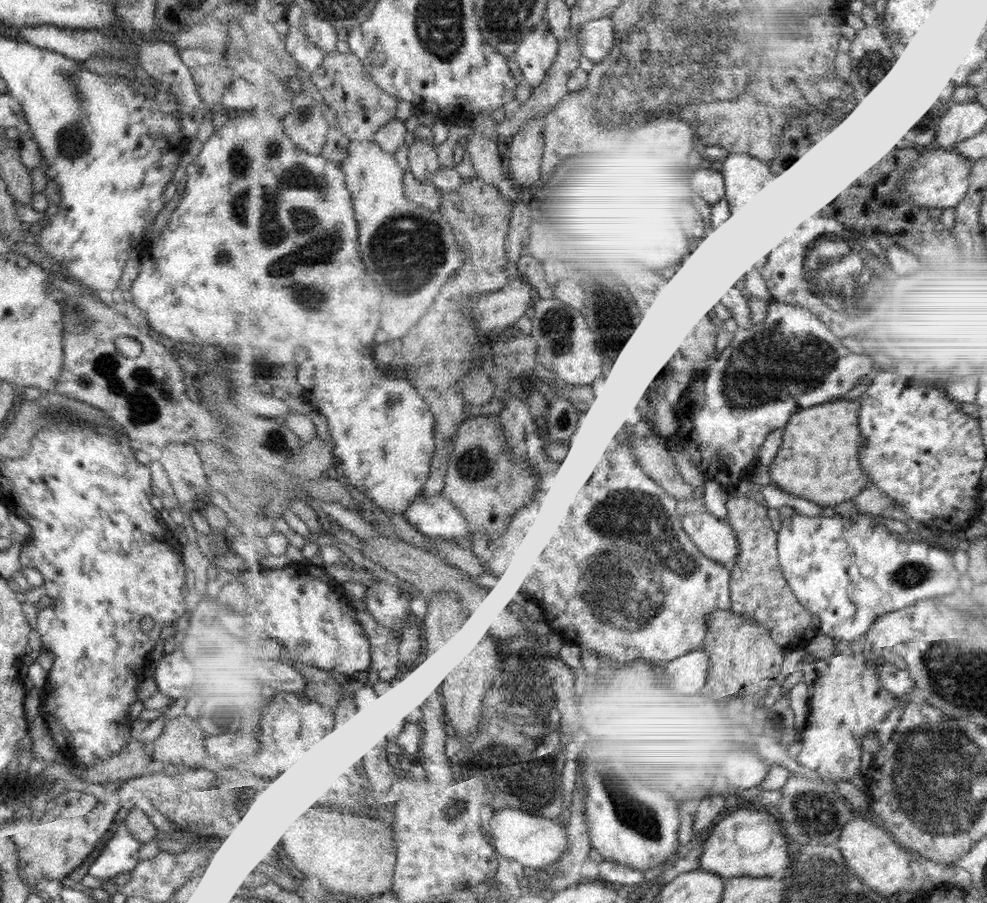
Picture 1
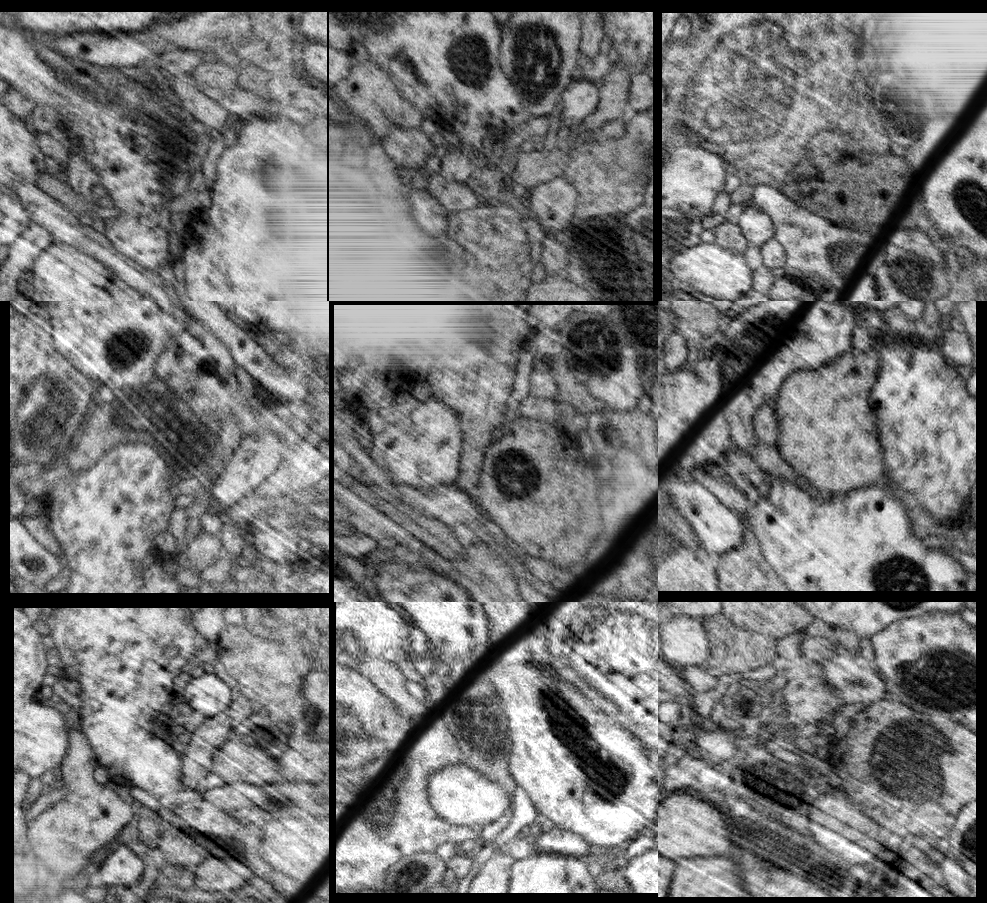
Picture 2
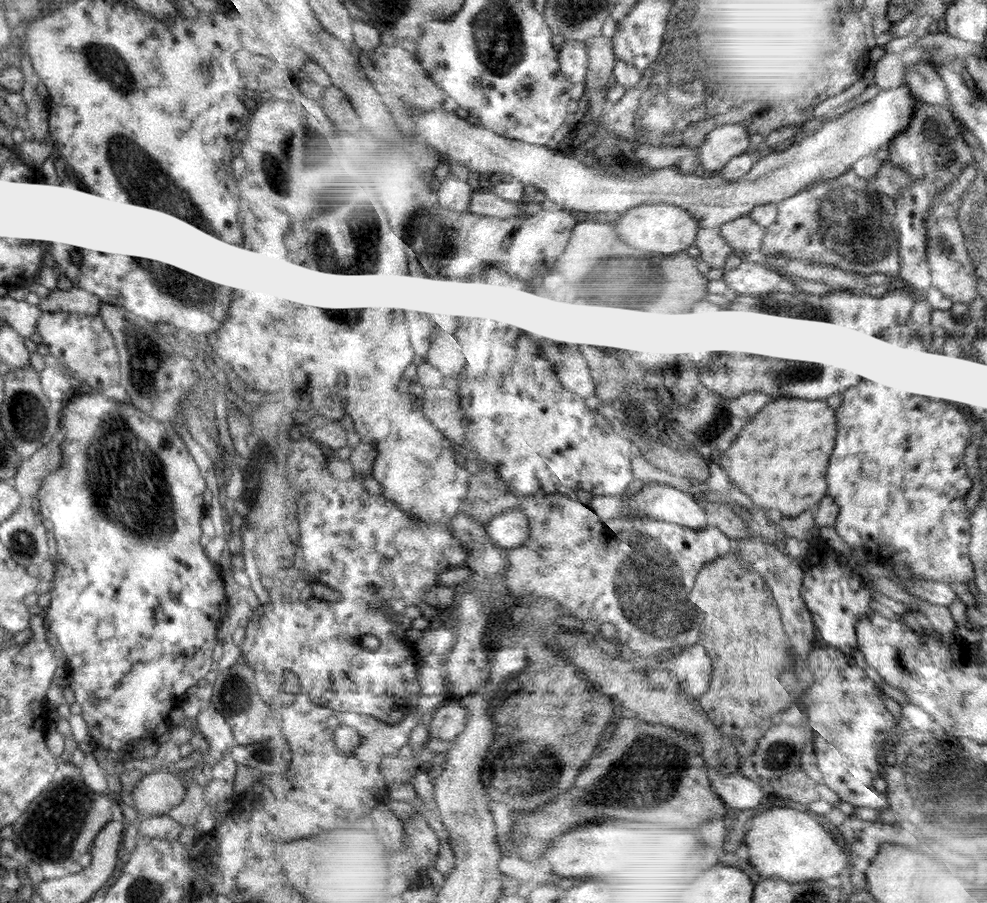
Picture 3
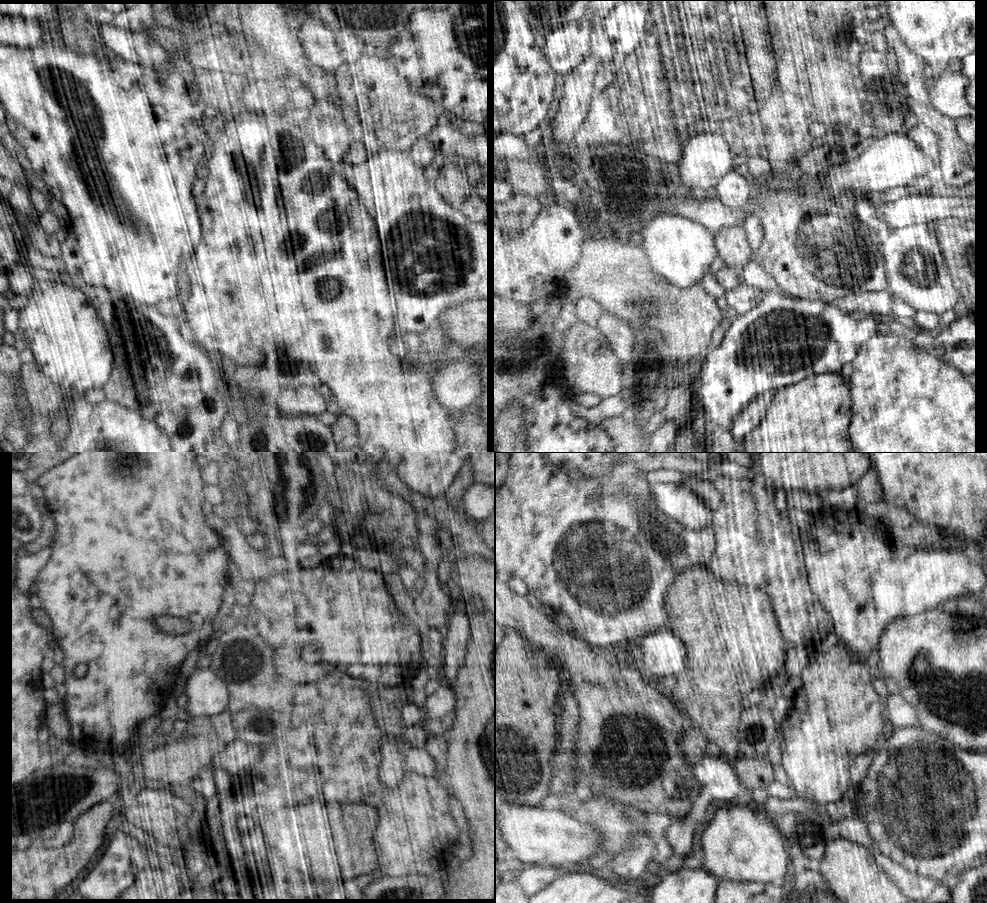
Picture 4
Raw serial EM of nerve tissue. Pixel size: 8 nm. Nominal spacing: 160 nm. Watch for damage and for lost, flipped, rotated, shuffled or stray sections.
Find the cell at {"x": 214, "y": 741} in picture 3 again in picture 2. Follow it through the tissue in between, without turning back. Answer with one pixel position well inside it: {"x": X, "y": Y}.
{"x": 208, "y": 696}

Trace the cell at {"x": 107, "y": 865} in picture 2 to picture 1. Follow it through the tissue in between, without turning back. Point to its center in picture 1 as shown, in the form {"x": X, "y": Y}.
{"x": 121, "y": 854}

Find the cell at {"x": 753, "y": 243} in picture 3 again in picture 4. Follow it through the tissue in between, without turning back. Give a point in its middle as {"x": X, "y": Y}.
{"x": 733, "y": 245}

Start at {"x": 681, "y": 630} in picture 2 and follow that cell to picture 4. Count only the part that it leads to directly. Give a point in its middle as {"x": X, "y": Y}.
{"x": 664, "y": 653}

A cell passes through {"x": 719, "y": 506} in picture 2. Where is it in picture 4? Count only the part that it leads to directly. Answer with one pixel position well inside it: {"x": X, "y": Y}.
{"x": 680, "y": 502}

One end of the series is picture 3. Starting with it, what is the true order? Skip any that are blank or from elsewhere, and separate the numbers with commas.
3, 4, 1, 2

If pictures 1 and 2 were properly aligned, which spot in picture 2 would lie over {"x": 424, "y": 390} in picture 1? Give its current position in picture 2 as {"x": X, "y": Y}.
{"x": 456, "y": 393}

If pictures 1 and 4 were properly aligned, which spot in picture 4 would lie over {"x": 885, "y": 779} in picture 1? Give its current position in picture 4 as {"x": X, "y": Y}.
{"x": 862, "y": 798}

